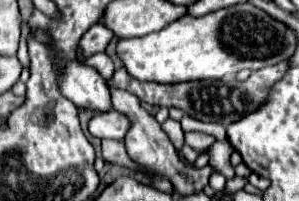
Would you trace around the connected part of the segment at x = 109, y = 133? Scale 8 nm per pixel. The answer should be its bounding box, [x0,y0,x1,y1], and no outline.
[88,111,130,139]

